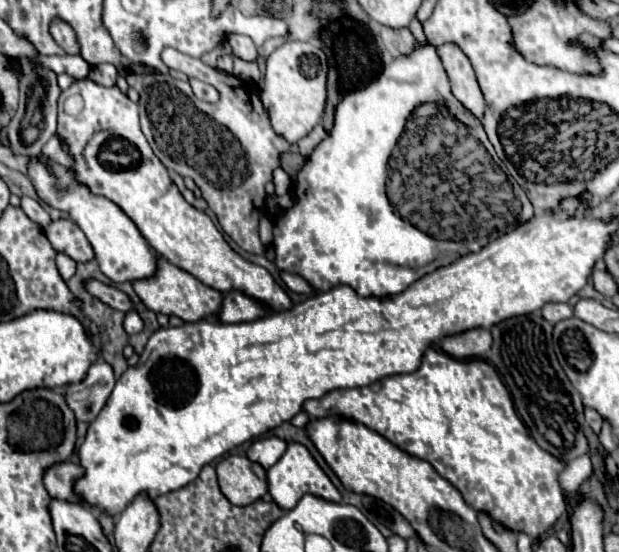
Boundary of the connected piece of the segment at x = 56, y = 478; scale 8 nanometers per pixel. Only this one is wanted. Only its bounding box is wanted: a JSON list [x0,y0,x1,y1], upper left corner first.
[44,462,84,502]

